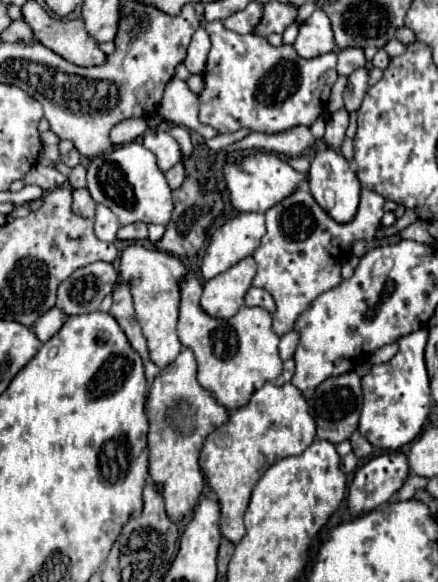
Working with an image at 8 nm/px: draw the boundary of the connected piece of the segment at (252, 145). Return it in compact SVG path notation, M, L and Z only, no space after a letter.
M295 126L285 132L251 132L241 142L221 150L221 152L237 152L237 150L265 150L265 152L277 152L285 156L299 156L315 142L311 130L307 126Z

